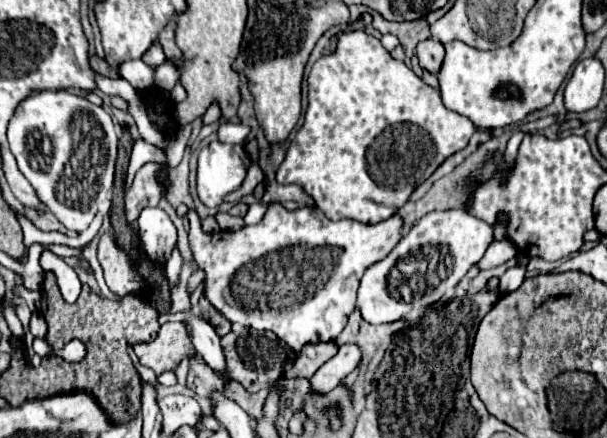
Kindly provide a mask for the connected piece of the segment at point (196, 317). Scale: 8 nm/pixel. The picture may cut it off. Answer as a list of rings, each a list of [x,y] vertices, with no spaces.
[[[193,307],[185,309],[185,311],[175,311],[175,313],[161,313],[159,315],[159,323],[169,323],[169,321],[181,321],[187,325],[187,331],[191,335],[191,341],[197,349],[197,353],[203,355],[205,363],[217,373],[217,377],[221,377],[221,381],[225,385],[229,385],[229,381],[225,379],[225,357],[223,357],[223,349],[219,343],[219,335],[215,333],[213,325],[201,315],[197,313]]]

